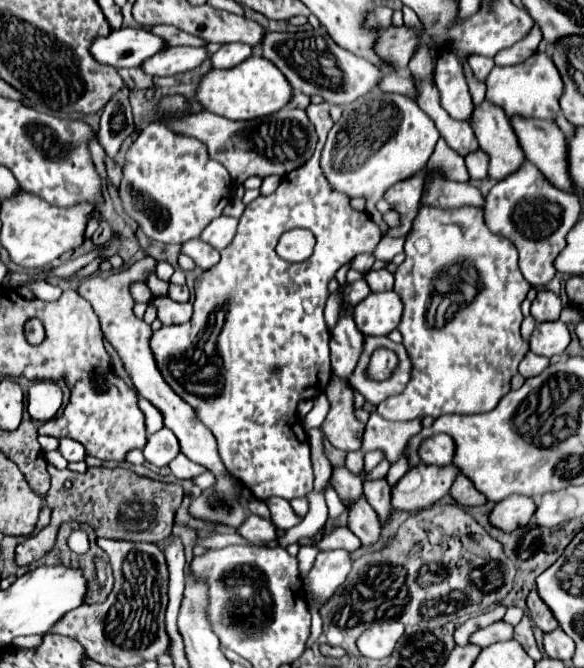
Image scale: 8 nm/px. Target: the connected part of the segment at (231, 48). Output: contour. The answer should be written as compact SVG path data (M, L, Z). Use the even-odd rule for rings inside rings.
M223 44L213 56L213 66L219 68L219 70L227 70L227 68L233 68L237 64L241 64L243 60L247 60L249 56L253 54L253 48L249 44Z

